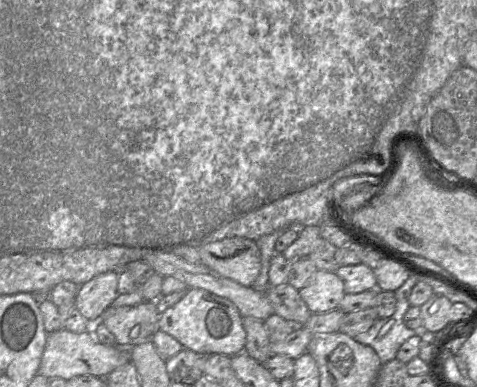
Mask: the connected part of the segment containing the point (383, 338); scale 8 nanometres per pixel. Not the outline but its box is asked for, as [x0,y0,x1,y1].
[354,274,421,364]

